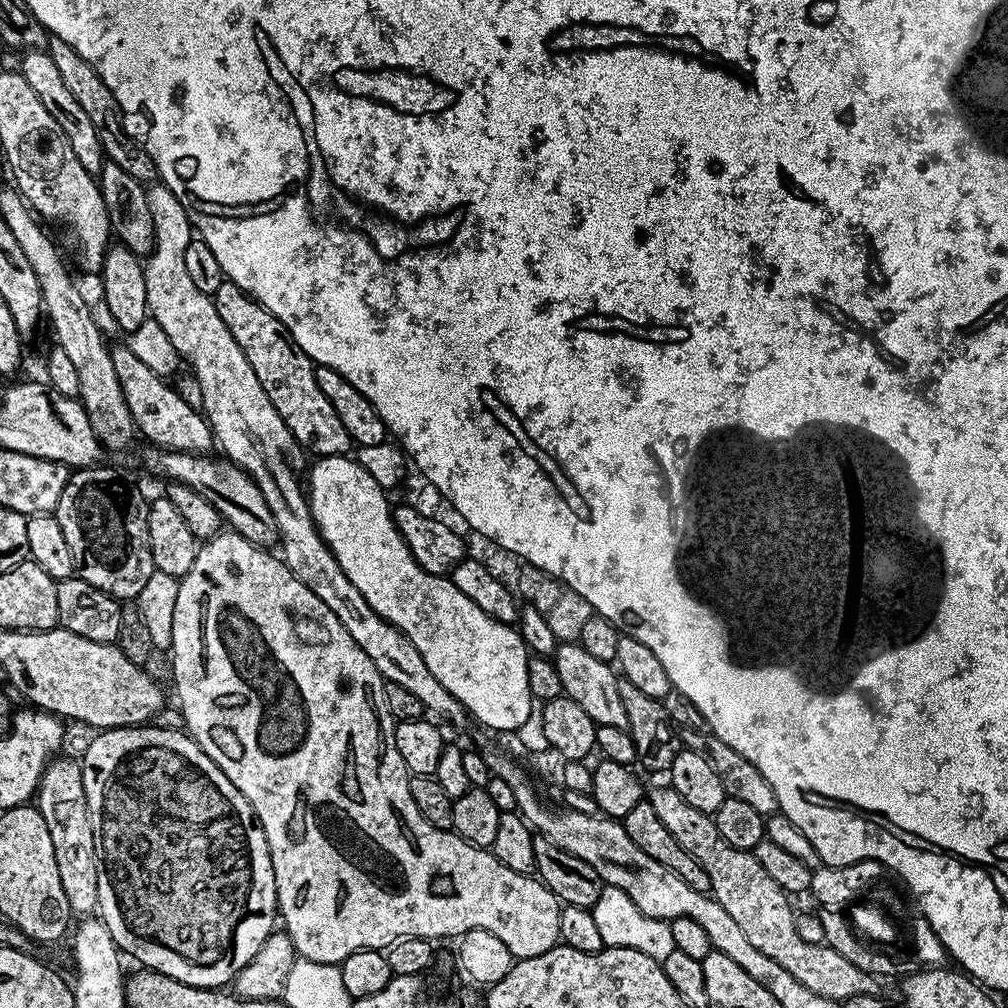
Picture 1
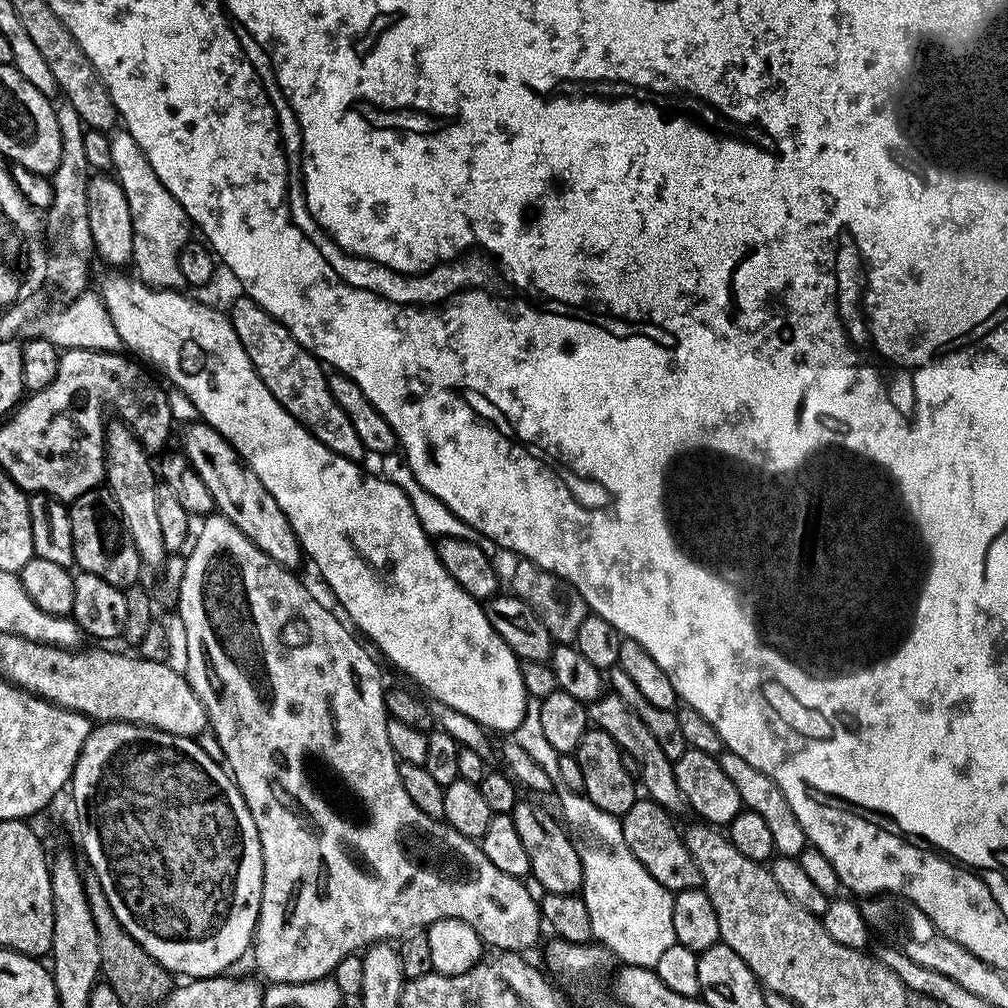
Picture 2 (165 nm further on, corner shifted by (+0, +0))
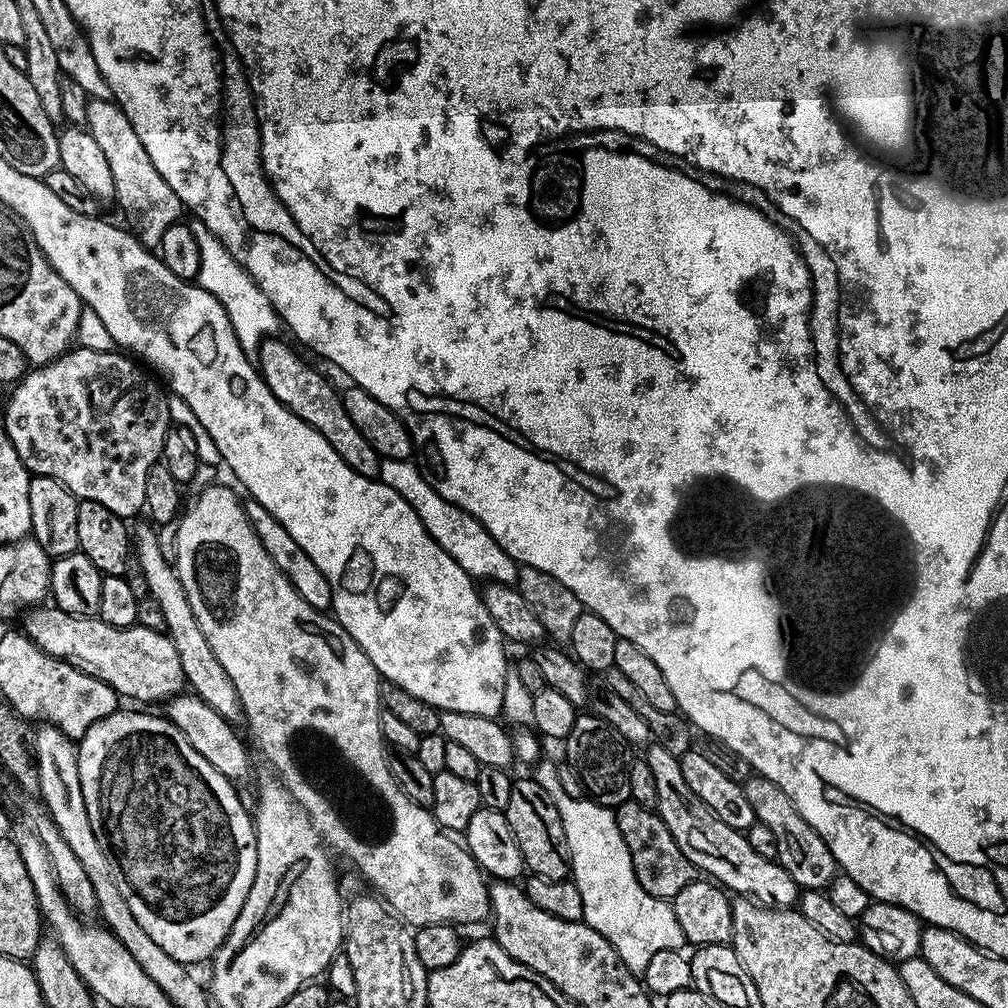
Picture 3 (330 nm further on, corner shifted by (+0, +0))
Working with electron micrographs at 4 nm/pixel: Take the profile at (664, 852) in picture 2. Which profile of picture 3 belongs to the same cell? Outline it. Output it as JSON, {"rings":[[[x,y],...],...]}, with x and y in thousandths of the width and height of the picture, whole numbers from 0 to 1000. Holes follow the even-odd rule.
{"rings":[[[628,794],[617,796],[609,805],[617,835],[621,835],[621,843],[625,843],[625,855],[629,855],[629,867],[641,887],[665,895],[673,883],[685,879],[685,875],[691,872],[692,862],[687,858],[685,851],[681,851],[681,847],[677,847],[673,835],[669,835],[669,827],[665,827],[654,806],[633,800],[633,796]]]}

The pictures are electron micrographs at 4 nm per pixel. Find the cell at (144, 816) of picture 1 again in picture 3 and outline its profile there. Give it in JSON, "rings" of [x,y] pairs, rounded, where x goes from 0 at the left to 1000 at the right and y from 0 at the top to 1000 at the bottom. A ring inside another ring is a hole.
{"rings":[[[116,704],[100,714],[94,714],[85,724],[85,728],[77,735],[75,755],[77,756],[77,772],[81,780],[81,792],[85,796],[85,808],[89,808],[89,819],[93,823],[93,831],[97,831],[97,839],[101,839],[101,847],[111,860],[113,875],[117,875],[117,883],[121,883],[121,891],[125,891],[125,899],[129,899],[129,907],[179,956],[191,958],[209,953],[210,949],[222,937],[222,932],[228,927],[240,899],[244,895],[244,887],[248,887],[248,879],[252,875],[254,866],[254,822],[251,811],[242,803],[238,790],[233,786],[231,775],[225,774],[188,736],[171,719],[171,715],[162,709],[150,710],[147,706],[123,706]]]}

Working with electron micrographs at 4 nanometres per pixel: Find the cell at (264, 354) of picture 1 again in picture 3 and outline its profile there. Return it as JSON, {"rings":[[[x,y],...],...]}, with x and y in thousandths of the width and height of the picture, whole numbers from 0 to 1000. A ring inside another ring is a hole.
{"rings":[[[263,336],[256,346],[256,368],[272,395],[300,415],[300,419],[315,427],[315,431],[319,431],[319,435],[331,442],[331,450],[335,450],[335,454],[339,454],[347,466],[356,472],[376,473],[379,453],[371,446],[371,442],[367,442],[367,438],[363,438],[363,435],[359,435],[359,431],[355,431],[351,419],[347,419],[338,390],[332,389],[328,379],[315,366],[309,365],[284,338],[274,336]]]}

